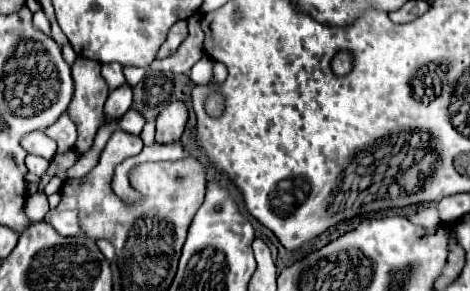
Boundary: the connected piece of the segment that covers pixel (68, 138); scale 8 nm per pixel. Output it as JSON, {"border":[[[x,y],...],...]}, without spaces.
{"border":[[[63,113],[53,125],[49,125],[45,129],[45,135],[49,135],[57,143],[57,153],[65,153],[65,151],[73,149],[73,145],[77,141],[77,127],[69,119],[69,115]]]}

